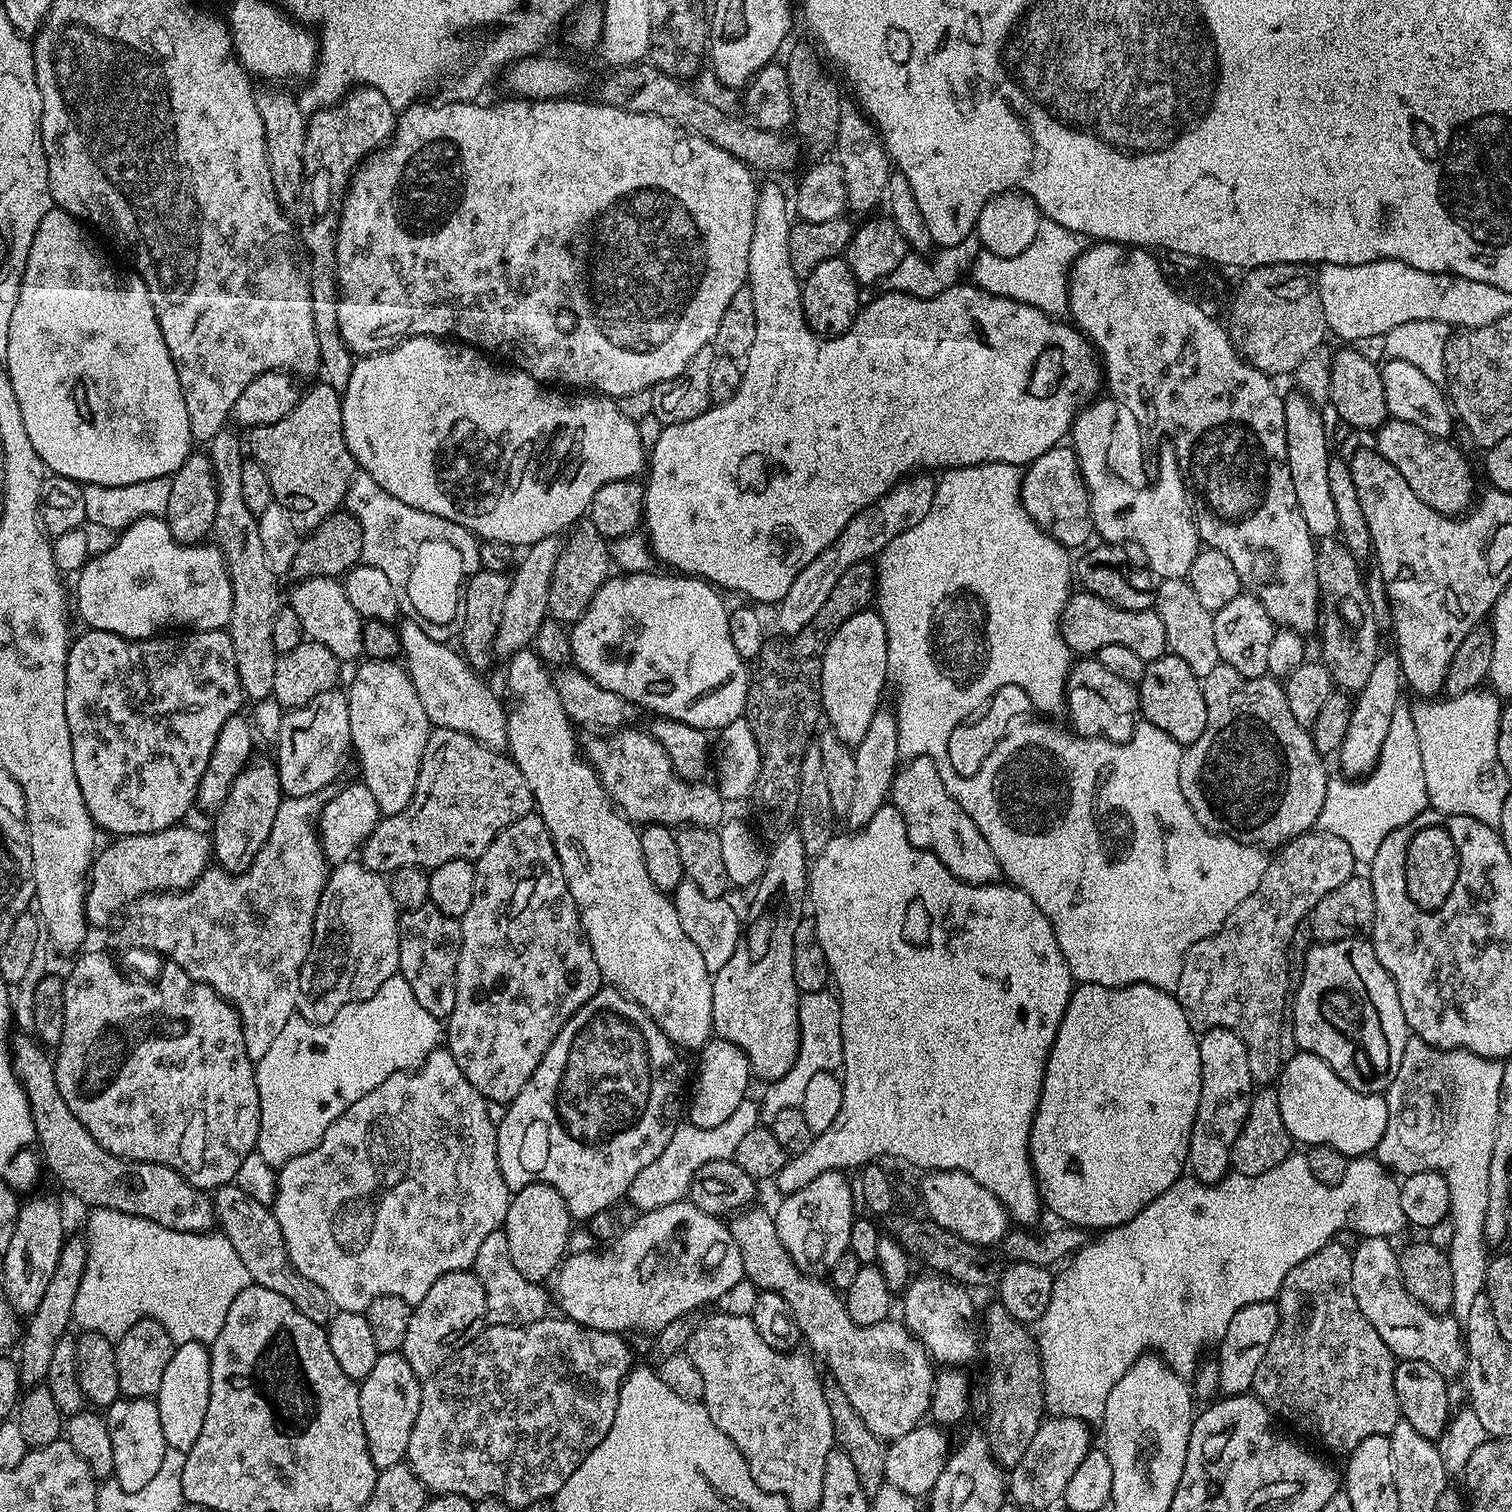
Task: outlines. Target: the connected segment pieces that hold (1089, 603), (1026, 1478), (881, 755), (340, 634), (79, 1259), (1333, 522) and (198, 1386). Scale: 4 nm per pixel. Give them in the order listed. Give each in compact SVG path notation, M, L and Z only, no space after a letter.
M1083 590L1069 595L1060 615L1060 633L1074 654L1095 654L1102 646L1127 646L1147 662L1168 652L1166 626L1162 626L1162 618L1155 610L1122 610Z
M1049 1417L1039 1426L1038 1433L1026 1446L1022 1459L1010 1470L1008 1476L1008 1494L1011 1501L1021 1509L1042 1510L1063 1499L1066 1482L1075 1470L1078 1470L1086 1454L1091 1451L1091 1427L1073 1417Z
M881 707L879 712L874 714L874 722L870 722L870 730L862 742L854 745L856 757L854 758L854 795L850 801L850 810L846 817L847 827L852 830L859 830L882 810L884 804L889 803L892 790L892 780L895 778L898 765L902 757L898 750L898 726L896 725L896 713L891 707Z
M318 576L303 579L291 586L292 593L289 596L287 593L286 604L294 610L294 614L298 614L298 618L302 618L305 637L326 646L326 650L330 650L330 654L334 654L342 662L359 661L364 650L364 620L358 610L354 610L350 598L346 598L343 583L335 576Z
M69 1235L62 1246L62 1254L58 1254L58 1266L54 1266L54 1278L50 1278L50 1286L46 1286L46 1294L42 1294L42 1302L38 1302L38 1310L27 1317L18 1341L21 1385L40 1386L47 1381L54 1346L58 1346L58 1342L66 1335L72 1324L74 1298L78 1295L78 1286L86 1270L87 1257L87 1239L83 1235Z
M1296 390L1293 391L1293 396L1290 395L1284 402L1284 413L1286 414L1286 440L1288 446L1288 465L1290 466L1290 478L1294 482L1294 498L1298 498L1298 510L1302 510L1302 518L1306 518L1306 526L1312 531L1313 537L1316 538L1332 538L1339 533L1340 527L1338 526L1338 510L1334 510L1334 498L1330 498L1330 470L1328 469L1328 458L1330 449L1328 449L1328 428L1324 425L1324 420L1320 417L1321 409L1315 404L1311 404L1304 393Z
M186 1342L173 1351L170 1366L166 1366L166 1374L162 1374L162 1386L158 1386L154 1397L158 1406L158 1414L162 1418L162 1434L166 1434L169 1448L182 1450L185 1454L198 1442L198 1434L202 1430L202 1422L206 1419L206 1406L210 1406L210 1358L209 1349L198 1342Z

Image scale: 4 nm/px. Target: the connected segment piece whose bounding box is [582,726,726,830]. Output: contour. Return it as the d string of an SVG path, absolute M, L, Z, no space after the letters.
M625 726L619 732L588 734L582 740L582 755L598 774L612 803L637 826L666 824L719 829L726 816L726 801L718 788L708 782L683 780L672 769L660 743L647 731L632 727L636 726Z

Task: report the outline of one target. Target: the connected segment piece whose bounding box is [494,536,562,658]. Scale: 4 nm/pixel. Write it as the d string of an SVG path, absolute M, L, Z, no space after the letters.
M547 536L527 545L524 561L515 565L510 579L512 585L506 594L506 607L502 610L502 622L494 645L497 657L510 658L516 652L525 651L535 641L542 622L548 616L548 595L554 574L556 559L560 557L562 540L560 536Z

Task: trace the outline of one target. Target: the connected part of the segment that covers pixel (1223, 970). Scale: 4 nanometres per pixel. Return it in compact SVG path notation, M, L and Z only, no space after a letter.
M1319 830L1296 836L1283 845L1279 852L1280 857L1269 863L1254 894L1250 894L1246 902L1232 911L1230 918L1226 918L1226 922L1214 935L1190 946L1190 950L1184 955L1182 978L1178 978L1178 986L1174 989L1175 1003L1179 1004L1180 1011L1186 1014L1189 1025L1197 1033L1203 1034L1209 1028L1228 1028L1242 1038L1246 1054L1250 1058L1250 1074L1260 1086L1271 1085L1279 1077L1282 1067L1278 1034L1286 1024L1286 1001L1290 996L1288 949L1292 947L1296 926L1305 923L1314 906L1318 906L1318 902L1322 902L1322 898L1326 898L1330 890L1349 880L1358 868L1350 846L1342 842L1342 838L1334 838Z

